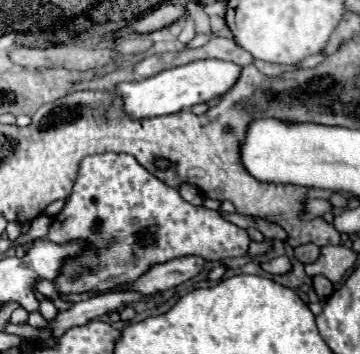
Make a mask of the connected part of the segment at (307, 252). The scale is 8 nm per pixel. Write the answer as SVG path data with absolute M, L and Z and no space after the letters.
M304 244L304 246L294 248L294 258L298 262L304 262L304 264L314 262L318 258L318 254L320 254L320 248L316 244Z

